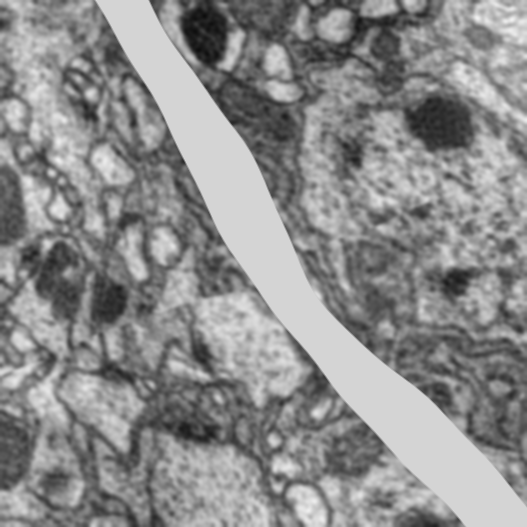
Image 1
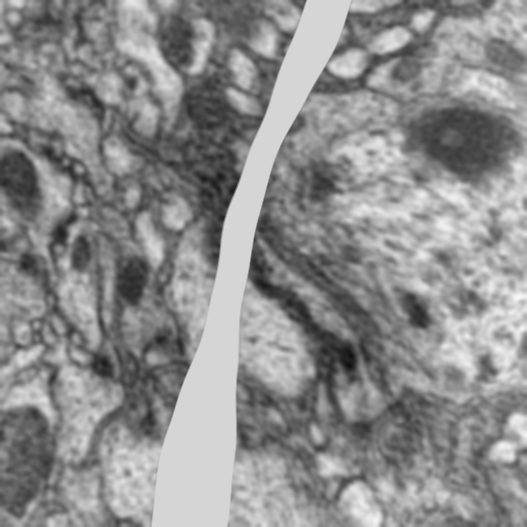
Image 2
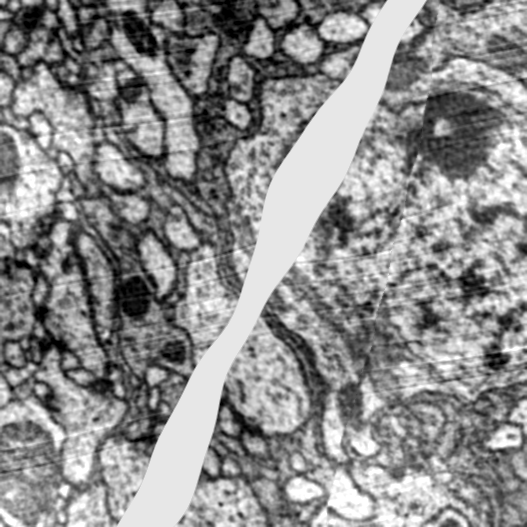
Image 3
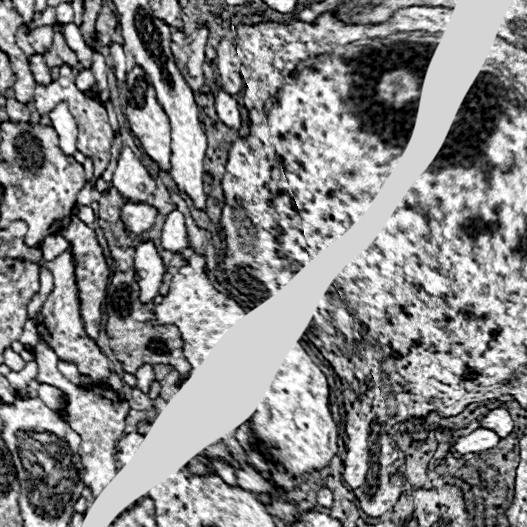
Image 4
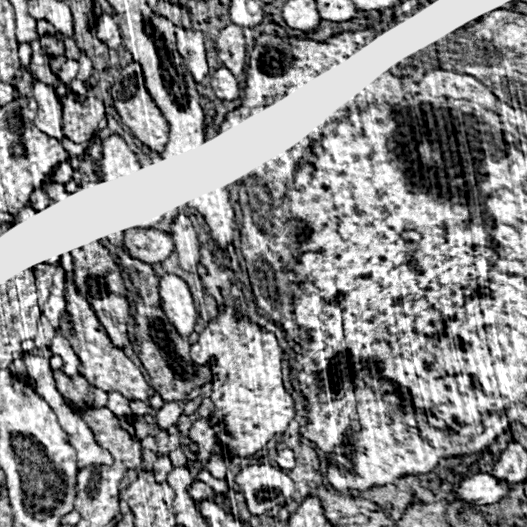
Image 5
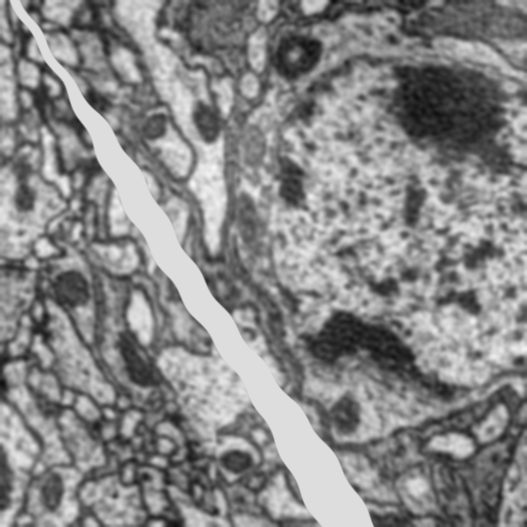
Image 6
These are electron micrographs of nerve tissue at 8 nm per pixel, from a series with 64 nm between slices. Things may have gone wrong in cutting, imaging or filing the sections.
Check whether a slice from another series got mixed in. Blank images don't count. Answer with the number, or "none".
none

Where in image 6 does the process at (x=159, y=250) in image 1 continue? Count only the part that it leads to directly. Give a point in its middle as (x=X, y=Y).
(x=178, y=216)

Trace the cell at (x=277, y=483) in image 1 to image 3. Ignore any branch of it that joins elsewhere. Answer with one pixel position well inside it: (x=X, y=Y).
(x=305, y=514)

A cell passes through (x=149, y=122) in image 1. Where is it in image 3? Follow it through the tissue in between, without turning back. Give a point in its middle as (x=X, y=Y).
(x=144, y=126)

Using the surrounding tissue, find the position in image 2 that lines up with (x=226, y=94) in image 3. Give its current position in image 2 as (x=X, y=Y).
(x=222, y=79)

